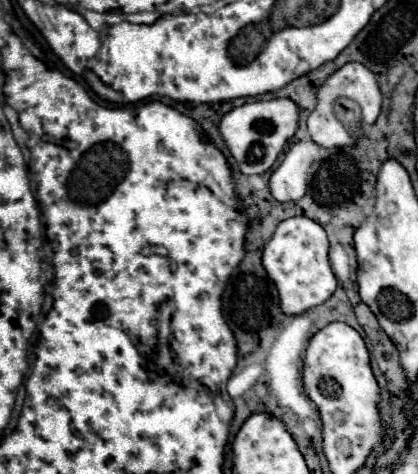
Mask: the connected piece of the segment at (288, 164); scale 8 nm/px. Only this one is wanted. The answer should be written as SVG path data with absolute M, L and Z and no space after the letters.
M311 138L291 144L281 166L269 178L273 198L279 202L299 200L307 190L307 170L315 160L319 160L319 146Z

